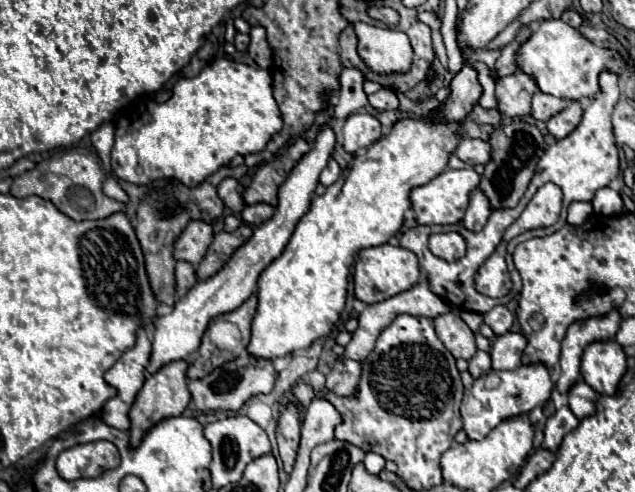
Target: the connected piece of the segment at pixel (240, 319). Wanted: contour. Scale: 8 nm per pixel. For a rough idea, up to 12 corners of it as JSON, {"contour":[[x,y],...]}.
{"contour":[[252,293],[238,309],[220,315],[236,323],[242,345],[250,341],[250,323],[258,307],[258,295]]}

